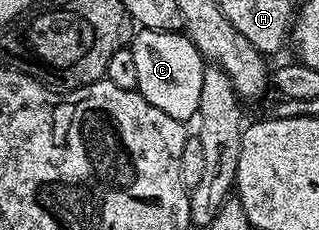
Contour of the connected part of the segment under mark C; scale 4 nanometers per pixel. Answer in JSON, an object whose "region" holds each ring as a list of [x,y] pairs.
{"region":[[[145,28],[137,31],[130,45],[138,69],[138,90],[162,114],[181,122],[195,117],[200,111],[202,74],[206,61],[187,35],[176,30]]]}

